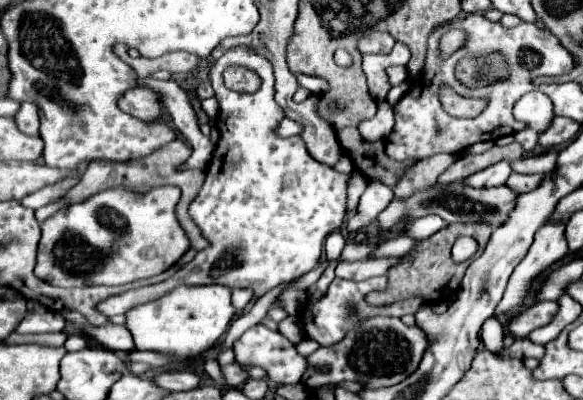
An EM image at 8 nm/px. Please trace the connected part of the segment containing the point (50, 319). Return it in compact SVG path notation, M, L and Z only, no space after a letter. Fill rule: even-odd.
M28 313L18 325L18 333L50 333L50 331L64 331L66 321L60 313Z

